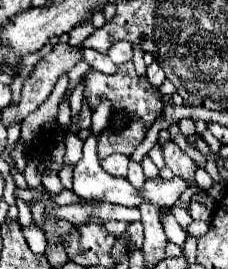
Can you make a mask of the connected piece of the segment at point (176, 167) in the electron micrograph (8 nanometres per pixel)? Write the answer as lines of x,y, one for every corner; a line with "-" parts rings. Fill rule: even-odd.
166,142
162,144
162,152
164,152
164,162
166,166
182,178
188,178
192,182
192,186
196,186
194,182
194,172
196,172
196,164
174,144
174,142

